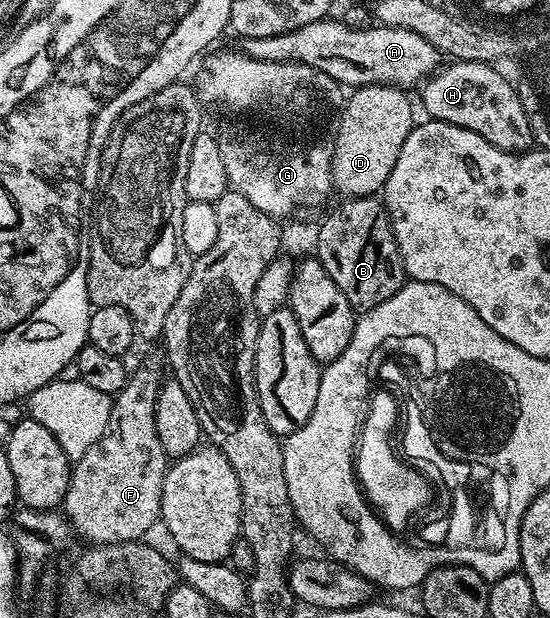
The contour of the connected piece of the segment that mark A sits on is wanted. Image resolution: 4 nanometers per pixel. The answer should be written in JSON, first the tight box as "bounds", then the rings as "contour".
{"bounds":[239,17,439,89],"contour":[[[337,17],[311,21],[311,25],[303,25],[299,29],[291,29],[291,33],[279,33],[275,37],[241,39],[239,47],[246,55],[259,61],[306,63],[307,66],[321,72],[326,79],[332,79],[334,84],[346,83],[349,89],[368,87],[369,84],[387,84],[391,87],[409,89],[409,86],[416,86],[427,79],[439,65],[439,52],[423,37],[407,28],[371,25],[367,29],[347,29],[347,25]]]}

